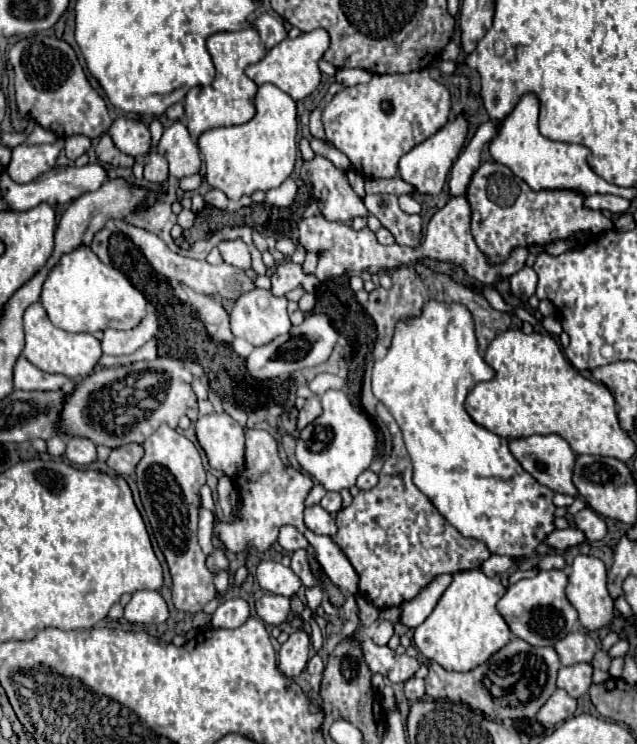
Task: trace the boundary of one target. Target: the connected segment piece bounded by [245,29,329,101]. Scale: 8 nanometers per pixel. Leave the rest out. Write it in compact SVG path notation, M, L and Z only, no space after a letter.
M315 29L311 33L301 33L295 39L287 37L279 45L275 45L273 49L269 49L267 55L259 63L249 65L245 69L245 73L257 85L273 83L279 89L283 89L285 93L289 93L295 101L299 101L299 99L305 99L307 95L311 95L319 87L319 83L321 83L319 61L323 59L327 49L329 49L329 33L325 29Z

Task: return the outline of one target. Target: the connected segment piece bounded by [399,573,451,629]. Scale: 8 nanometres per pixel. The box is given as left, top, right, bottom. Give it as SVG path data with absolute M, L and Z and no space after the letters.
M443 573L437 575L437 579L433 579L427 587L421 589L421 593L415 599L405 601L399 609L401 609L401 623L409 629L419 627L433 611L433 607L437 605L439 597L443 595L443 591L449 587L451 583L451 575Z

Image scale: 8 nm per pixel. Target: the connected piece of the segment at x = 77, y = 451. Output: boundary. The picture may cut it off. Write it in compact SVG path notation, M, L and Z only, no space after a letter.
M67 439L67 459L75 465L89 465L97 459L97 451L95 451L95 443L89 439Z

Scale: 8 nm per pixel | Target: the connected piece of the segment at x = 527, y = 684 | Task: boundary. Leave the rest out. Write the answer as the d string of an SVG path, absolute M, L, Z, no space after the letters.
M511 639L503 649L499 649L483 665L467 671L453 673L445 671L439 663L425 663L429 673L425 677L427 695L433 699L449 699L467 703L473 709L483 711L491 719L533 719L545 701L557 689L555 679L561 667L559 655L553 647L533 647L523 639Z

